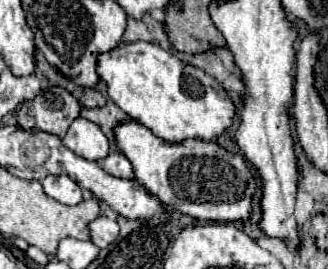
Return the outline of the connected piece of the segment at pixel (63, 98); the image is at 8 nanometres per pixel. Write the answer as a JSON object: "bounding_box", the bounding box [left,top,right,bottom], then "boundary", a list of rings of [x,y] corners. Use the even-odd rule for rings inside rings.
{"bounding_box":[18,87,80,139],"boundary":[[[50,87],[20,107],[18,125],[22,129],[38,127],[62,139],[78,115],[80,103],[64,87]]]}

